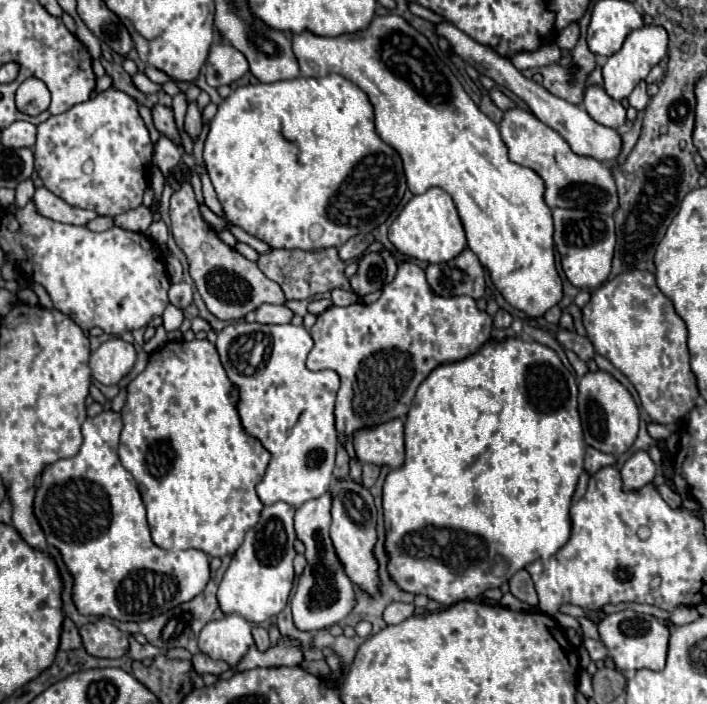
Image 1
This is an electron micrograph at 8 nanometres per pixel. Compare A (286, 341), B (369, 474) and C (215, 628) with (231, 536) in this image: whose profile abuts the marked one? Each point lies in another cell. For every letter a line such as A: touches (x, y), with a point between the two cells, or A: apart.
A: touches (244, 426)
B: apart
C: apart

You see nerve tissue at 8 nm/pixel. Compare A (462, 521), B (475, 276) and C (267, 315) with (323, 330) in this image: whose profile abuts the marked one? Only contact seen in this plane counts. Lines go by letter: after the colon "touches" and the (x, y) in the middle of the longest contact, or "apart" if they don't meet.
A: touches (437, 366)
B: touches (445, 296)
C: apart

